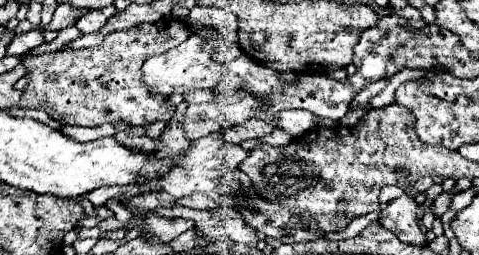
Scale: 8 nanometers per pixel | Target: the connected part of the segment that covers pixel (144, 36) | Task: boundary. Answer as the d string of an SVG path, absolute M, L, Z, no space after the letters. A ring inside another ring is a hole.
M166 17L158 23L140 23L126 31L114 31L94 49L26 55L22 65L26 67L30 83L22 93L22 109L42 109L52 119L62 119L68 125L80 127L98 127L116 121L132 125L170 121L174 105L168 97L150 93L150 87L142 81L140 69L146 59L166 53L188 37L190 31L180 21Z

